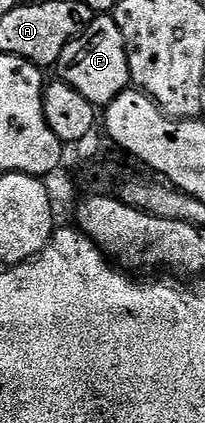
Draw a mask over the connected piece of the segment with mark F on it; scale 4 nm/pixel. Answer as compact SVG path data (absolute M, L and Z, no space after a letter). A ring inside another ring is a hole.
M96 16L81 34L73 39L61 52L57 63L58 77L69 84L89 104L96 108L105 108L132 85L131 73L129 72L129 60L125 40L121 36L121 28L117 28L114 17Z

